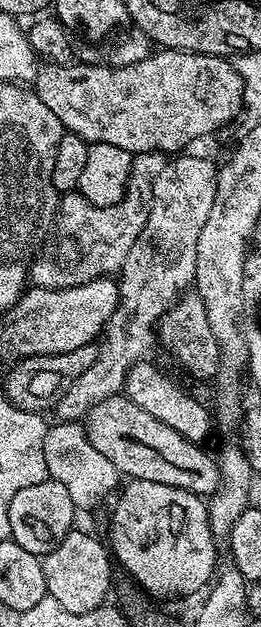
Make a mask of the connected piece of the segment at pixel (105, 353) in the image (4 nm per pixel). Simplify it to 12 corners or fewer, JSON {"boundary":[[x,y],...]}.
{"boundary":[[172,157],[95,362],[56,399],[82,421],[159,352],[194,283],[217,166]]}

